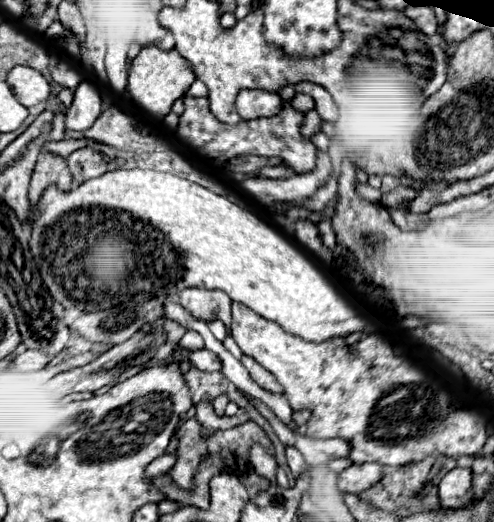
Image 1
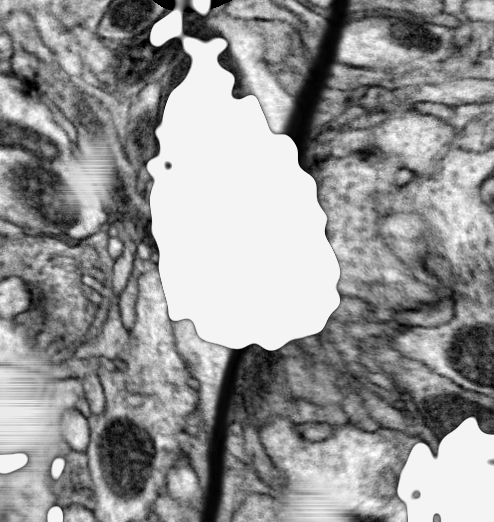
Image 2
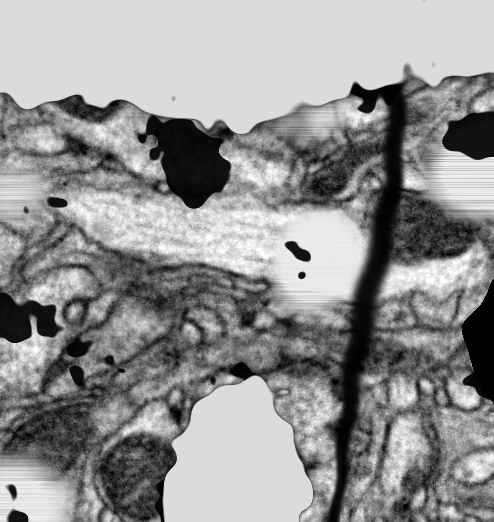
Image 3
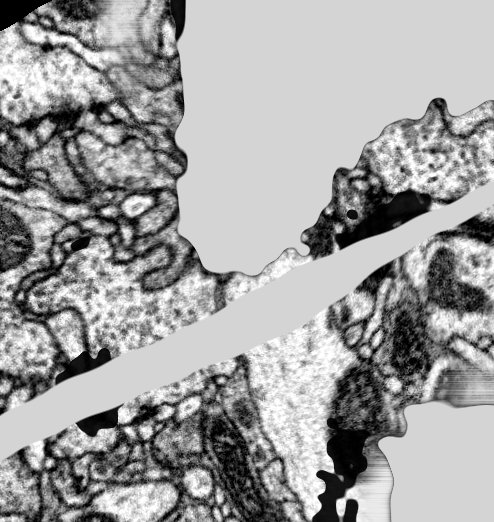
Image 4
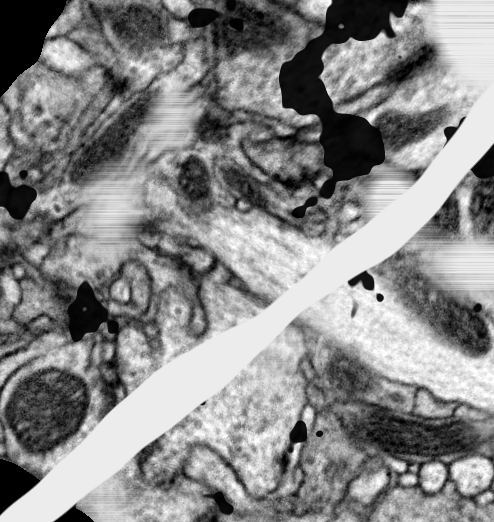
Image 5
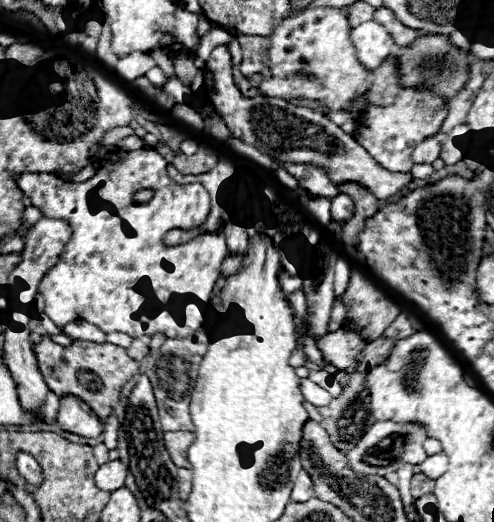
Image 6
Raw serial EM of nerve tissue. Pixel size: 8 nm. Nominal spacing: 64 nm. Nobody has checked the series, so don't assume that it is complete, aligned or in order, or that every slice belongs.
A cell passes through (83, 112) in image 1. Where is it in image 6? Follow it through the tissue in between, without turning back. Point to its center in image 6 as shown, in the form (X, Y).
(75, 415)

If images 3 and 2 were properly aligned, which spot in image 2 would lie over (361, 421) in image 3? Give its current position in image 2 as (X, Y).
(354, 94)

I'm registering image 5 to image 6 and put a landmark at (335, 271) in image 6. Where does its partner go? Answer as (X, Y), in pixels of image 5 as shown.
(247, 173)

